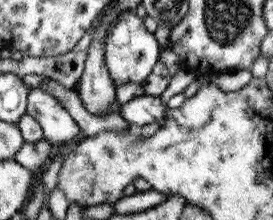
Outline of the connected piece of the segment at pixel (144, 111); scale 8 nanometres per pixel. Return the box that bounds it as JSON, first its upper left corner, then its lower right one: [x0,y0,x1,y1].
[118,95,165,130]

